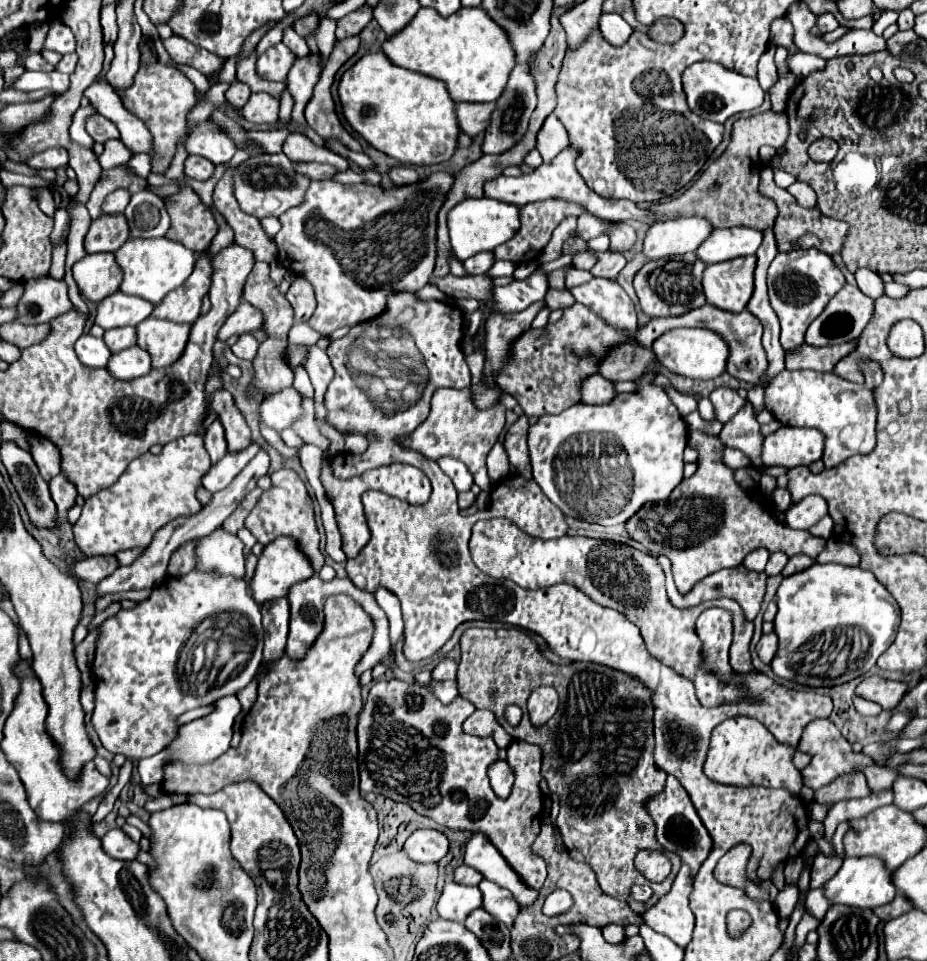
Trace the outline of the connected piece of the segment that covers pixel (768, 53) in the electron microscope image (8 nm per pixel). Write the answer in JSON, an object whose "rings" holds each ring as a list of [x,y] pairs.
{"rings":[[[770,43],[758,61],[758,83],[764,91],[768,91],[770,85],[774,85],[778,79],[778,71],[776,71],[776,63],[774,63],[774,51],[776,51],[776,47]]]}

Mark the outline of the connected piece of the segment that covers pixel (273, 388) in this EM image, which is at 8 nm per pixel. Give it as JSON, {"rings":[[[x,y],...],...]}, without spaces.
{"rings":[[[254,263],[254,269],[250,271],[246,285],[244,285],[244,293],[242,293],[242,299],[246,299],[250,305],[254,305],[262,311],[262,315],[264,315],[262,329],[268,335],[266,341],[260,343],[258,355],[252,361],[254,373],[256,373],[254,385],[262,389],[262,395],[270,395],[280,389],[292,387],[292,381],[294,381],[294,373],[288,367],[288,331],[294,325],[294,313],[292,313],[290,303],[284,299],[284,295],[280,295],[278,287],[272,283],[268,273],[270,273],[268,263]]]}

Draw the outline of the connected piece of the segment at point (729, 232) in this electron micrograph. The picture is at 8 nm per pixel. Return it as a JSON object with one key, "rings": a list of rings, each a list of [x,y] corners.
{"rings":[[[730,227],[730,229],[714,229],[706,241],[696,249],[696,257],[710,265],[728,261],[734,257],[754,255],[762,243],[762,233],[750,227]]]}

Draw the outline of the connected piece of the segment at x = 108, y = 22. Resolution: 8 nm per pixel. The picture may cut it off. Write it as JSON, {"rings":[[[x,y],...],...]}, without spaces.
{"rings":[[[108,3],[102,7],[102,31],[104,31],[104,43],[114,43],[116,41],[116,13],[114,13],[116,3]]]}

